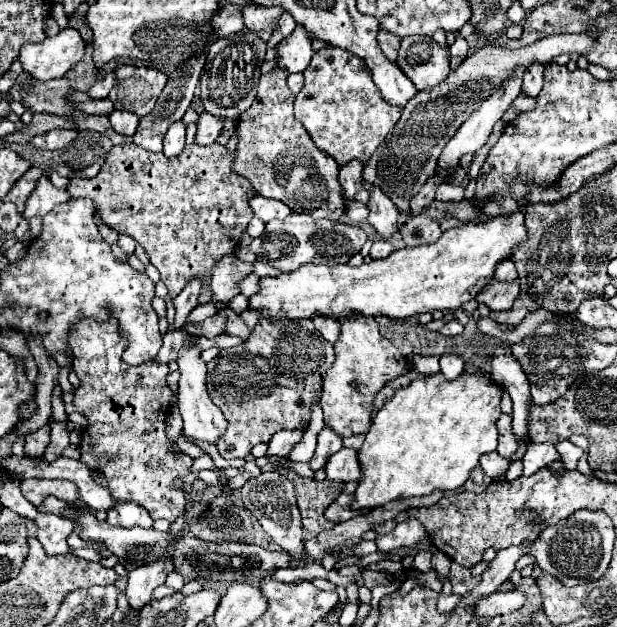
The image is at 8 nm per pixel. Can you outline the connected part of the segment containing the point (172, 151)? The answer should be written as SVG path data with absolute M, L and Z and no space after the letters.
M182 120L178 124L170 124L166 132L166 140L164 140L164 150L162 150L166 158L174 158L182 152L184 136L186 136L186 124Z

